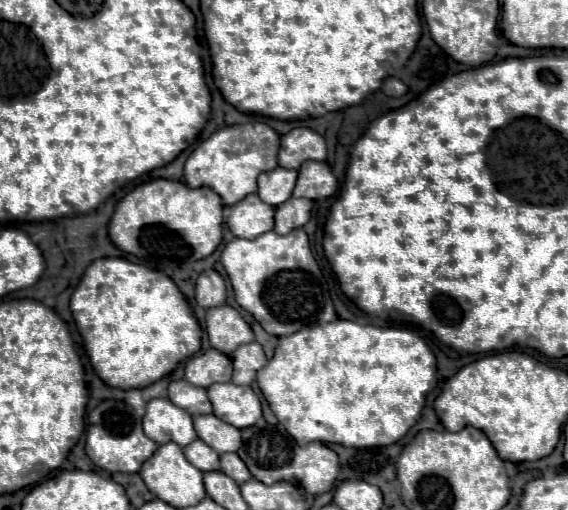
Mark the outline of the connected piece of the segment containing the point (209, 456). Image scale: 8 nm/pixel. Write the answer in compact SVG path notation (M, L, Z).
M199 438L189 446L185 446L183 452L185 452L185 458L199 470L203 472L219 470L219 454L211 446L205 446L205 442L201 442Z

